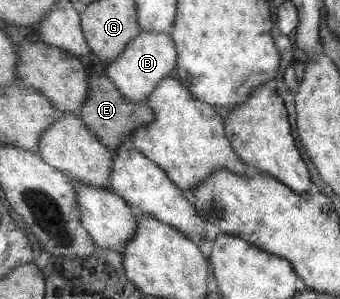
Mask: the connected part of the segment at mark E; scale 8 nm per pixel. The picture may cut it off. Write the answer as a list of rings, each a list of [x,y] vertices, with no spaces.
[[[93,72],[89,77],[89,97],[84,101],[83,109],[77,116],[89,129],[96,133],[96,136],[104,142],[109,149],[117,150],[123,146],[124,141],[130,139],[131,132],[135,128],[149,124],[153,121],[155,114],[147,107],[147,104],[129,102],[116,88],[116,85],[106,76],[96,75]]]

